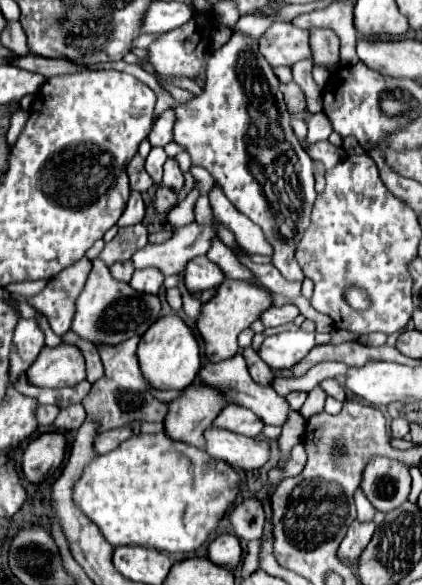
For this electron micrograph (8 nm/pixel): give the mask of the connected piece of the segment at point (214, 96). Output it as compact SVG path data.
M236 31L232 39L218 51L208 57L206 63L206 87L204 93L198 95L188 105L178 105L174 123L174 143L182 145L192 159L192 165L202 165L222 187L230 203L244 213L250 221L262 227L266 239L270 239L274 247L272 263L290 283L302 283L304 275L294 259L294 247L302 237L302 231L310 223L310 211L316 199L314 189L314 171L312 159L302 149L290 127L290 113L286 109L280 79L276 77L268 59L260 53L258 39Z

